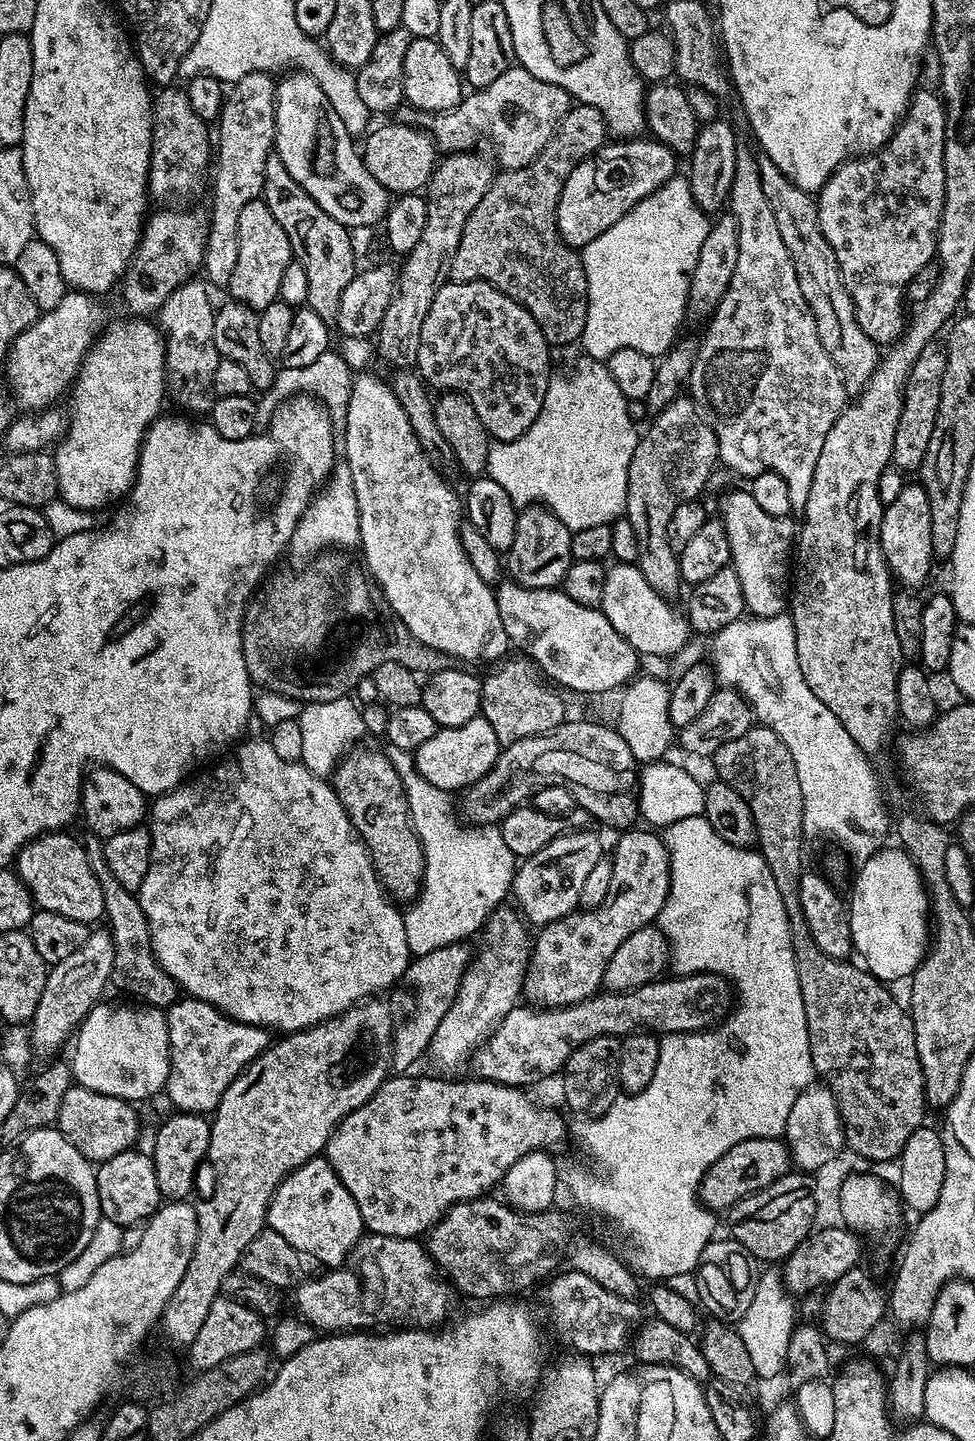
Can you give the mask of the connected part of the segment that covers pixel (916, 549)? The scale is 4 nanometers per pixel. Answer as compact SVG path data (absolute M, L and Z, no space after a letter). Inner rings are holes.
M905 483L902 494L885 507L880 527L880 549L888 571L897 585L908 590L919 589L919 584L927 582L934 561L930 542L930 498L926 498L923 483L915 483Z

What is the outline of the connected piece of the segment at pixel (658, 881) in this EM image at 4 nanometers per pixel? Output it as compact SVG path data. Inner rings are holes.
M628 830L616 844L616 853L610 856L612 861L612 877L610 878L610 894L594 910L577 910L570 915L556 920L553 924L543 925L540 932L535 933L534 943L530 948L528 970L524 977L523 995L529 996L529 1001L538 1002L541 1009L568 1008L601 991L606 974L606 964L614 958L614 952L634 930L649 927L659 917L662 906L668 897L672 885L672 863L668 861L668 851L663 839L655 831L636 832Z

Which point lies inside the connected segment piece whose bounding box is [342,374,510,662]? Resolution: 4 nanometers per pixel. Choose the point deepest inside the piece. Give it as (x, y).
(410, 518)

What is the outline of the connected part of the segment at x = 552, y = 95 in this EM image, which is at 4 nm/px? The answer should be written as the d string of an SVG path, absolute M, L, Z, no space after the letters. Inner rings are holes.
M513 66L506 70L506 74L500 75L490 86L469 91L458 106L454 106L445 112L421 112L419 108L401 106L396 109L394 116L401 124L409 124L415 128L422 128L429 132L437 149L441 153L471 152L479 149L479 144L485 144L492 148L491 159L504 170L522 170L522 166L530 166L538 154L550 142L554 130L560 125L560 120L573 107L574 101L566 90L554 86L550 82L542 82L542 78L534 78L530 70L519 66Z

